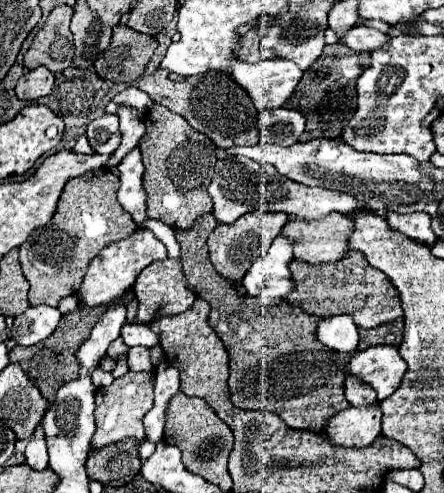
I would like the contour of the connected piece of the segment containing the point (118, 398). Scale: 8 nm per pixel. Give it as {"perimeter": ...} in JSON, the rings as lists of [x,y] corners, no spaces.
{"perimeter":[[[129,370],[125,376],[115,378],[111,386],[97,390],[97,408],[95,408],[97,430],[91,440],[91,448],[103,448],[123,438],[137,438],[139,442],[145,438],[143,416],[153,408],[153,382],[155,372]]]}

